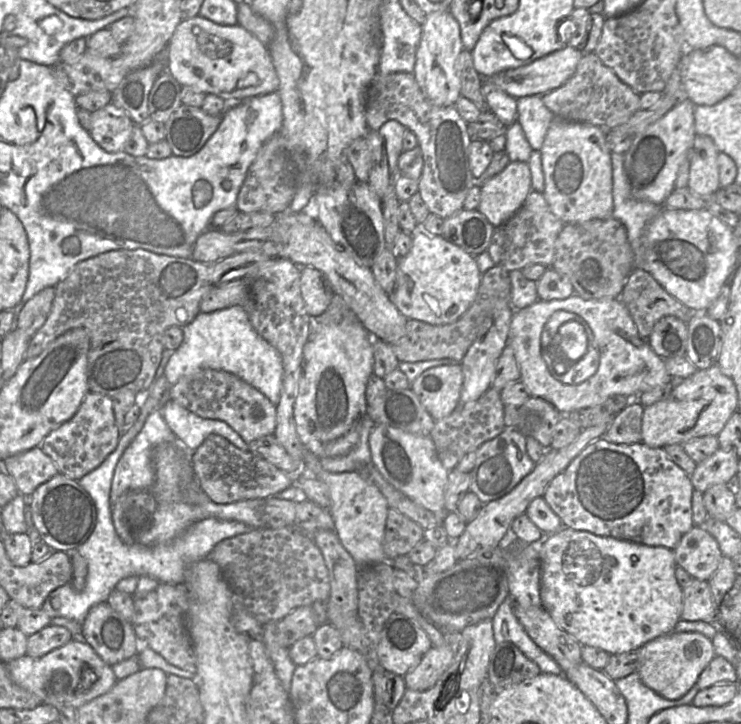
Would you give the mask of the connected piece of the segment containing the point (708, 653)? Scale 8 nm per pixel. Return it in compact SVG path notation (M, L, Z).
M670 632L656 637L637 650L642 682L662 697L677 700L698 681L701 673L715 657L713 642L699 632Z

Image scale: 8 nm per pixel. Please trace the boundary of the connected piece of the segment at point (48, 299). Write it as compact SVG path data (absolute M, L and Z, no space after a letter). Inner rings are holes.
M47 287L34 295L23 307L17 322L17 328L30 336L45 323L55 296L55 287Z

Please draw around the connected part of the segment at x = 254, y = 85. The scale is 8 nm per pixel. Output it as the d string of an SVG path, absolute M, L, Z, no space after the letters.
M196 15L183 19L167 45L167 71L182 85L215 94L229 105L277 91L279 78L270 51L242 26L221 25Z

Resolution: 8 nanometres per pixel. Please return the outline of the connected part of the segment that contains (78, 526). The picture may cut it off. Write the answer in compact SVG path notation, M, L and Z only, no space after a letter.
M61 472L38 486L29 497L33 524L41 539L52 549L72 552L92 534L97 520L97 508L88 491L78 480Z

